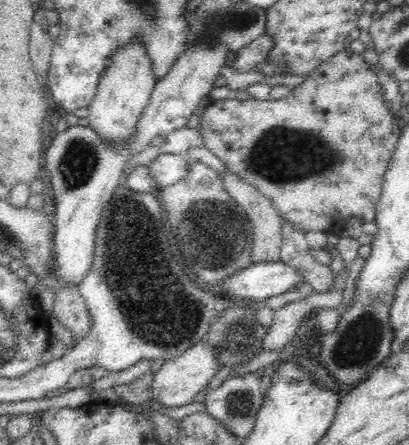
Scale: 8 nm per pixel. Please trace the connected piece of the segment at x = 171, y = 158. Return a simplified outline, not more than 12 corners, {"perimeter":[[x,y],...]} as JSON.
{"perimeter":[[158,155],[150,176],[160,191],[188,176],[183,155]]}

